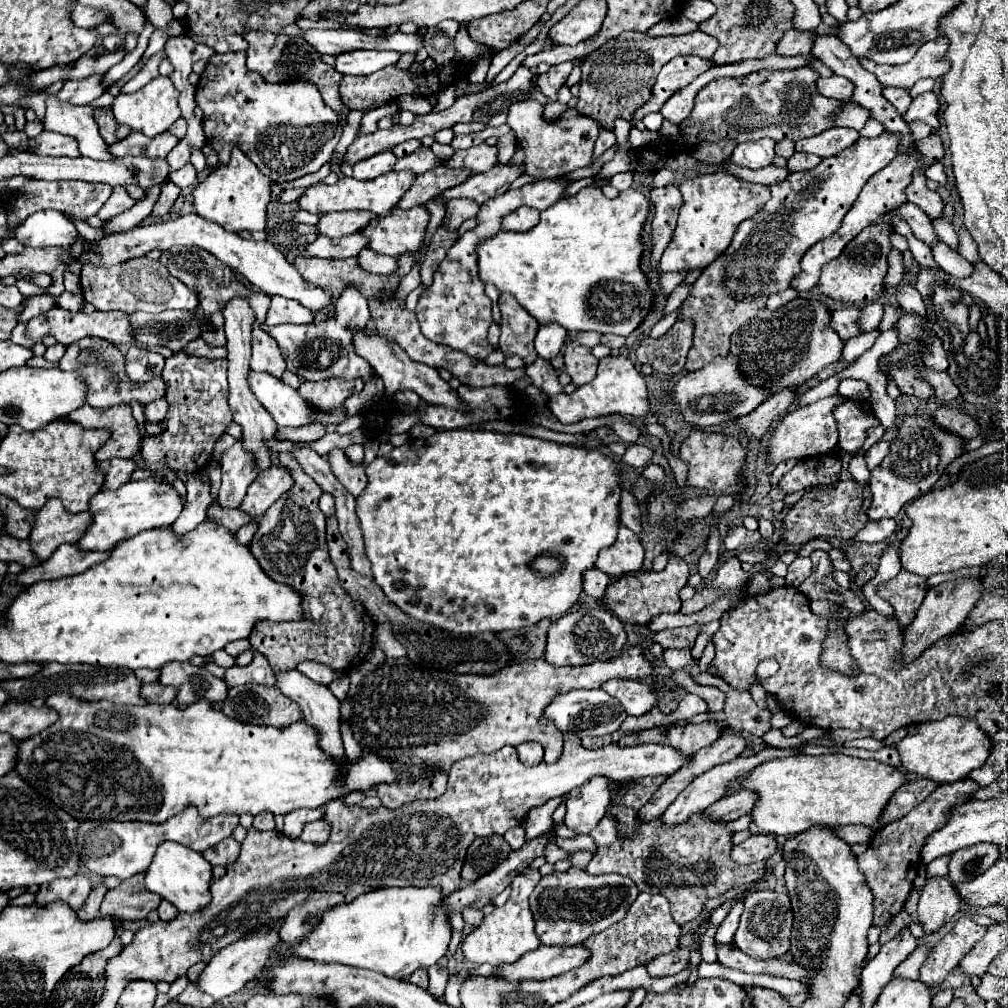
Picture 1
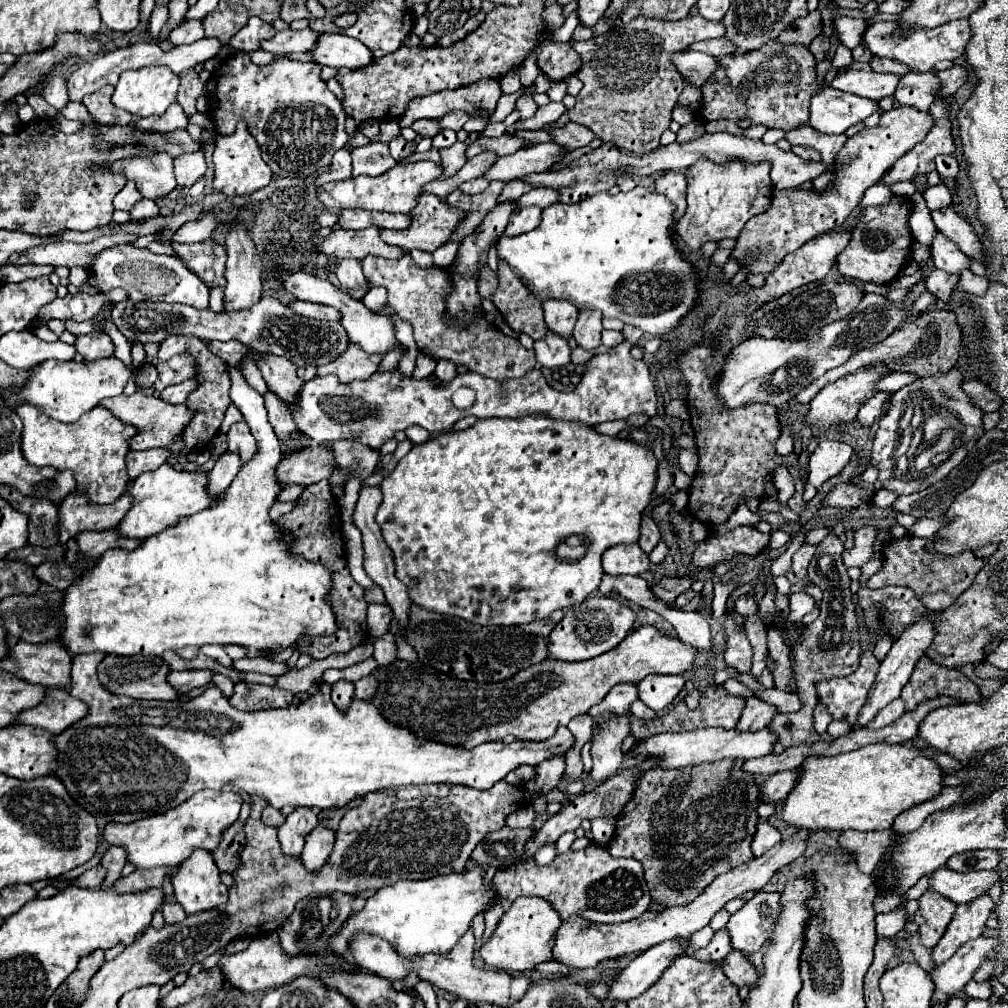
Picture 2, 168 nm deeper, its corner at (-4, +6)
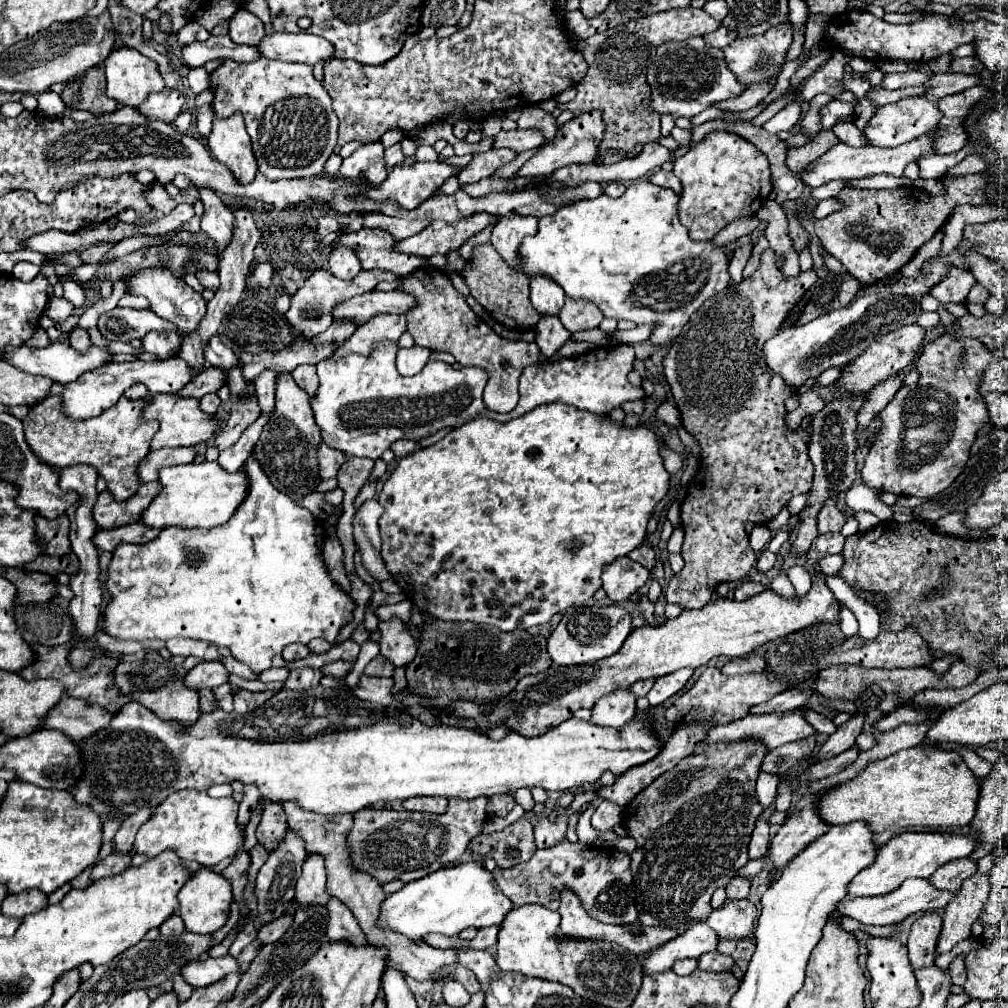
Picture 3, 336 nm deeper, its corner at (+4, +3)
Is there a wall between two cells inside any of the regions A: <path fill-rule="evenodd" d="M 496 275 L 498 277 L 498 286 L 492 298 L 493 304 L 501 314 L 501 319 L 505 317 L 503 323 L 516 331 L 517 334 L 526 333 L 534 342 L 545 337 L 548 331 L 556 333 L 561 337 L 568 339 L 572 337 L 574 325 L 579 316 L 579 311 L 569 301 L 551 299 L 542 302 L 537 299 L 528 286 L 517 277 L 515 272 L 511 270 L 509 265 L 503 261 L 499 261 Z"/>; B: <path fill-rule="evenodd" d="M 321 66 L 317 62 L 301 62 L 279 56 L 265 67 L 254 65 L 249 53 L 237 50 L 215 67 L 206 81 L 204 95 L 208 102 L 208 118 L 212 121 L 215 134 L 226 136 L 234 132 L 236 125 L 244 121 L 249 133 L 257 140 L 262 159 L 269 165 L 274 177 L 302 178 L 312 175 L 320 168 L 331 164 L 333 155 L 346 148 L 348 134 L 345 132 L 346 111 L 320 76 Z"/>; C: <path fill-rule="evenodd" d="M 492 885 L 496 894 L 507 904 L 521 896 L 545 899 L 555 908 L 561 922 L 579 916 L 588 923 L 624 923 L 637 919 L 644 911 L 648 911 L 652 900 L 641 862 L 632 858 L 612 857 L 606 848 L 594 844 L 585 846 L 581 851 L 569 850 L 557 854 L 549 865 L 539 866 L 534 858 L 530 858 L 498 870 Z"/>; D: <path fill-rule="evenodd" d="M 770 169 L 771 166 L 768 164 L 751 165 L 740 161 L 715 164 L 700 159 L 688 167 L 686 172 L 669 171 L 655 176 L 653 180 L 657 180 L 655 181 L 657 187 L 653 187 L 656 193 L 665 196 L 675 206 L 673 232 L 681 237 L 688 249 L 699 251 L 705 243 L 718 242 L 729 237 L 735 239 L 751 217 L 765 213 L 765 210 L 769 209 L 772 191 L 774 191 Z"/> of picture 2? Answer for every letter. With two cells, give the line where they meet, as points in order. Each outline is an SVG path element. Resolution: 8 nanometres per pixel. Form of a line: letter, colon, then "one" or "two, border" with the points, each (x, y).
A: two, border (542, 302), (543, 320), (548, 330)
B: one
C: one
D: two, border (684, 172), (687, 206), (675, 223)

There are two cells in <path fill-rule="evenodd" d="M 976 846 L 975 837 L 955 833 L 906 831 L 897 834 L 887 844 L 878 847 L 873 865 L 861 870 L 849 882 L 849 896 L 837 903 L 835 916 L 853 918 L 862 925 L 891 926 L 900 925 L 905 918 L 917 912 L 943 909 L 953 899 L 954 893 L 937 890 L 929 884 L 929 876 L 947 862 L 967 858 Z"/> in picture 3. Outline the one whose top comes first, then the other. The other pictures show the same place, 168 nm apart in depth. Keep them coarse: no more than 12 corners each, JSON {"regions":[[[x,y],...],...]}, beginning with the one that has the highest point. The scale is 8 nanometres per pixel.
{"regions":[[[906,831],[878,847],[850,897],[889,894],[967,858],[975,837]],[[928,879],[872,897],[846,897],[835,916],[871,926],[900,925],[947,907],[954,893]]]}

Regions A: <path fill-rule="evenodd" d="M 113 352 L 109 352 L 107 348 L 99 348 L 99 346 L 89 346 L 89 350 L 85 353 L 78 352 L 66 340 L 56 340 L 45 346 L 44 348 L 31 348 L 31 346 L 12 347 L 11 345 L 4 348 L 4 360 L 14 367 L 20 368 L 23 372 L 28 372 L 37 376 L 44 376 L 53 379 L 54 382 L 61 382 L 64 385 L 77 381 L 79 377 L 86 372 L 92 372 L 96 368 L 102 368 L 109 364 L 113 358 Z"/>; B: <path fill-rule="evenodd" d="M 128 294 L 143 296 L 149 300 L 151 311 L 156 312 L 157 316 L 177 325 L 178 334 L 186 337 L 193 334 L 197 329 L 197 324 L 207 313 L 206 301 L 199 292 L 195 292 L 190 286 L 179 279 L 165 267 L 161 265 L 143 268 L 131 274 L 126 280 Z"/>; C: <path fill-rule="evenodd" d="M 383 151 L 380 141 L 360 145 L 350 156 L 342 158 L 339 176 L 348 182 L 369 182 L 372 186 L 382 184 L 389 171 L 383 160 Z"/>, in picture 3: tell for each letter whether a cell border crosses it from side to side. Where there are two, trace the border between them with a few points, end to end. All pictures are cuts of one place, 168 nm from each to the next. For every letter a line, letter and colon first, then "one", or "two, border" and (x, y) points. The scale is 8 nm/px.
A: one
B: one
C: one

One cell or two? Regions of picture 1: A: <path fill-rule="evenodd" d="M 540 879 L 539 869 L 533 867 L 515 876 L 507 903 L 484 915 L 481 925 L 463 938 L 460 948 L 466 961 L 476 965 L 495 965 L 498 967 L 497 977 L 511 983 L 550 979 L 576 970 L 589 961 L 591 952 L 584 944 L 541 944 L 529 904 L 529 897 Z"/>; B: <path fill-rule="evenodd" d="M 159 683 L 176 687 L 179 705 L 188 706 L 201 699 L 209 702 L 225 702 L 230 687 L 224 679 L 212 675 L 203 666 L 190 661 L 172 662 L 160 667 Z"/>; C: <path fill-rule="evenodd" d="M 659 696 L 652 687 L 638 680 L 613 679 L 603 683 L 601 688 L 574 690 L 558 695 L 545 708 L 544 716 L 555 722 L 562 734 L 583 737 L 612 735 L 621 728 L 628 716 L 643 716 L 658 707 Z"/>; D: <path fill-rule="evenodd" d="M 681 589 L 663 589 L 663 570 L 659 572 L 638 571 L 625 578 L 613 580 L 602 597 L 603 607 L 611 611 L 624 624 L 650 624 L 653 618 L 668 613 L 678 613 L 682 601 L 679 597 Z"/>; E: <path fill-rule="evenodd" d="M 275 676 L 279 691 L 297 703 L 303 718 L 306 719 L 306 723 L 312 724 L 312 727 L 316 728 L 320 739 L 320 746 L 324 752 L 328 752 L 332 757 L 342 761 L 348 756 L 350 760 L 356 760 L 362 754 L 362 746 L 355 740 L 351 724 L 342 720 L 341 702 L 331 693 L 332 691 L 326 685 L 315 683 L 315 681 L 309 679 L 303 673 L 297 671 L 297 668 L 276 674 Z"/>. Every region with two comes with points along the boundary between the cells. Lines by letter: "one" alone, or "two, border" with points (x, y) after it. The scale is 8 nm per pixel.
A: two, border (542, 944), (524, 953), (514, 962), (497, 966)
B: one
C: two, border (599, 688), (602, 688), (616, 698), (628, 715)
D: one
E: two, border (341, 719), (339, 721), (339, 733), (343, 752), (347, 756)

